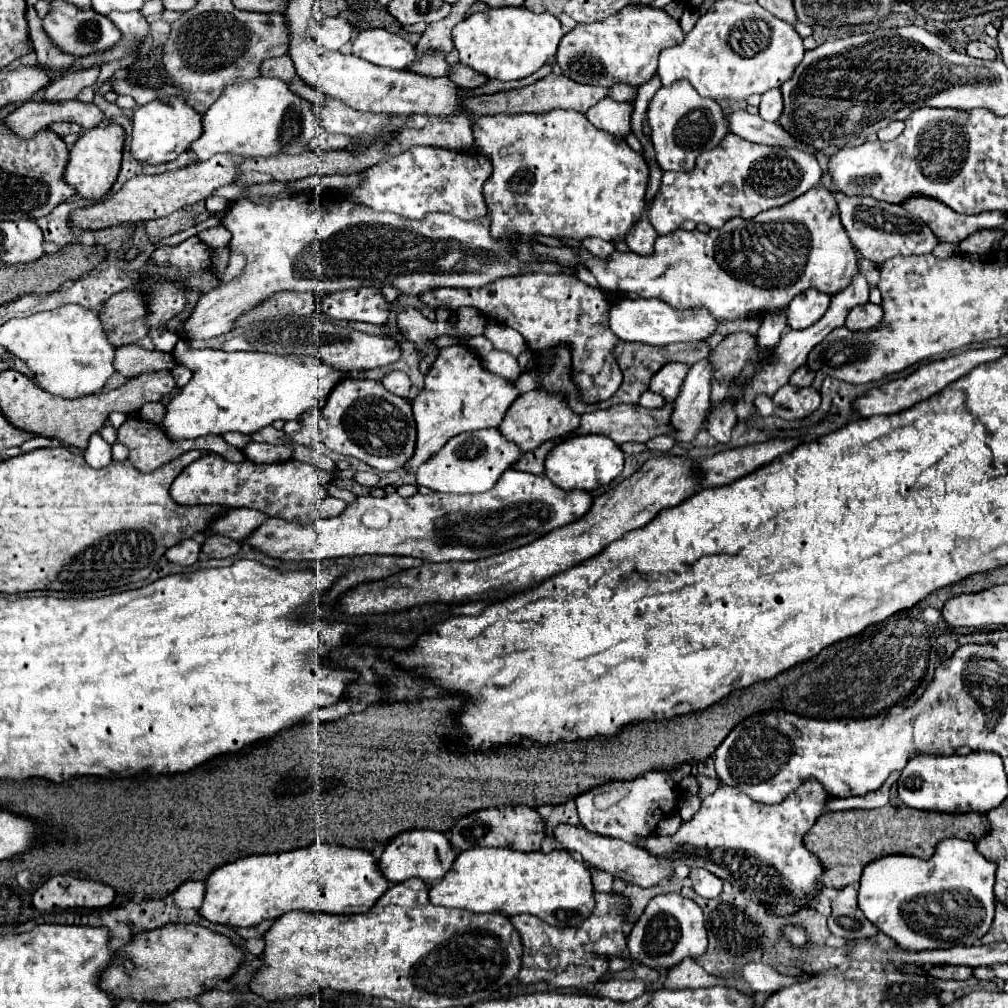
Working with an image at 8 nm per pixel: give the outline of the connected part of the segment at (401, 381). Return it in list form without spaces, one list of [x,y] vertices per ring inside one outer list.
[[[396,370],[396,372],[390,372],[386,374],[382,380],[384,388],[395,395],[407,398],[410,390],[410,378],[402,372],[402,370]]]

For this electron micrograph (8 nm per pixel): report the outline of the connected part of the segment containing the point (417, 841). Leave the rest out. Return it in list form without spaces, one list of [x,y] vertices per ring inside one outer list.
[[[410,830],[398,834],[382,852],[378,860],[378,868],[388,882],[404,882],[408,878],[420,878],[424,882],[442,880],[442,876],[450,870],[456,860],[456,850],[450,846],[450,840],[436,830]]]

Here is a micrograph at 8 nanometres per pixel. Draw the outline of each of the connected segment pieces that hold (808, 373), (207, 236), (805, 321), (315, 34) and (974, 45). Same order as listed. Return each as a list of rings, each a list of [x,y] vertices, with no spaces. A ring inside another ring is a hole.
[[[802,366],[798,368],[792,376],[790,376],[790,384],[792,386],[798,386],[798,388],[804,388],[804,386],[810,386],[814,380],[814,372],[808,368],[808,366]]]
[[[220,224],[220,226],[214,226],[214,228],[208,228],[208,230],[202,230],[198,234],[198,238],[208,244],[210,248],[222,248],[222,246],[228,246],[230,244],[230,232]]]
[[[814,288],[800,292],[790,306],[786,308],[786,318],[788,318],[788,326],[792,330],[802,330],[812,326],[814,322],[818,322],[824,314],[826,308],[830,306],[830,296],[824,292],[818,292]]]
[[[324,18],[320,22],[312,20],[308,32],[324,48],[328,48],[328,50],[340,50],[358,30],[348,20],[344,20],[344,18]]]
[[[972,40],[966,44],[966,54],[970,54],[972,58],[980,58],[980,60],[996,60],[996,50],[992,46],[988,46],[982,40]]]

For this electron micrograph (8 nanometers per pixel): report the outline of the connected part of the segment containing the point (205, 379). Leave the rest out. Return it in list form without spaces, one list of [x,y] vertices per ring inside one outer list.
[[[186,340],[174,348],[178,364],[188,366],[194,376],[170,398],[160,428],[170,440],[226,434],[228,430],[252,434],[274,420],[296,420],[312,406],[322,406],[342,376],[338,370],[304,356],[274,356],[262,352],[190,350]]]

